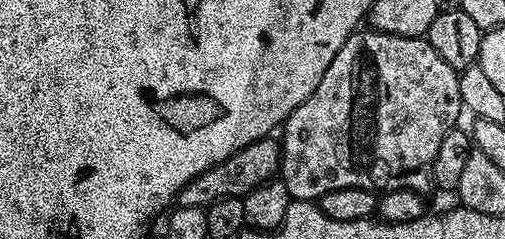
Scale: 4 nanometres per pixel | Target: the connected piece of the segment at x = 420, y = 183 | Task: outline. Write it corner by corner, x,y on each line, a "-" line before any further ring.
359,29
344,41
344,45
332,57
332,65
320,77
320,85
298,106
291,115
286,118
286,122
280,128
280,146
282,148
282,162
280,164
280,178
282,184
288,189
291,200
305,199
307,201
321,200
324,193
344,189
345,187
359,187
369,191
382,193
385,191
395,191
396,189
412,189
423,193
429,192
429,187
434,183
434,162
436,161
436,149
440,149
440,141
444,141
446,134
455,126
458,114
463,114
462,98
460,97
460,85
458,84
459,72
455,71
426,38
400,37
399,35
389,35
383,31
373,29

